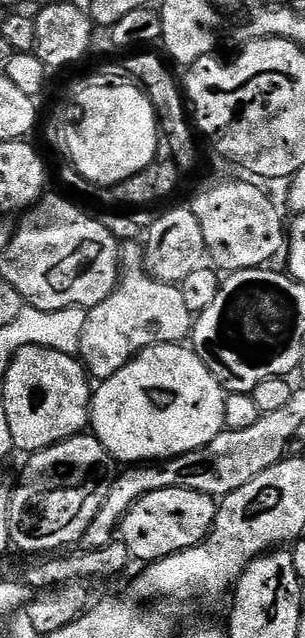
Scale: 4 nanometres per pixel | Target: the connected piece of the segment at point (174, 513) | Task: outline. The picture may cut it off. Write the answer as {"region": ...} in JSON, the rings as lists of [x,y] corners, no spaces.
{"region":[[[165,489],[152,491],[137,501],[124,515],[120,526],[120,539],[128,547],[135,562],[149,563],[159,561],[173,553],[196,547],[210,534],[218,514],[215,498],[200,491]]]}

